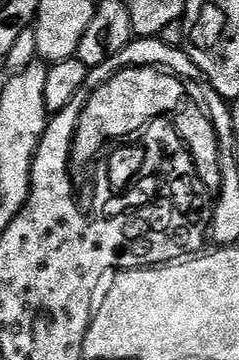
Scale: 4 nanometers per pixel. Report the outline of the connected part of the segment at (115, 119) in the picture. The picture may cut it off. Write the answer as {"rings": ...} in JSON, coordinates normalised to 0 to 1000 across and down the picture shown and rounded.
{"rings":[[[565,186],[561,192],[519,192],[498,197],[431,242],[414,242],[381,264],[364,297],[347,297],[347,319],[322,344],[322,372],[305,389],[301,456],[368,461],[385,450],[389,433],[410,406],[427,406],[423,392],[460,372],[519,367],[536,375],[540,361],[577,356],[594,336],[632,339],[695,319],[728,319],[774,292],[778,228],[753,214],[732,214],[715,203],[695,203],[682,192],[636,192],[632,186]]]}

